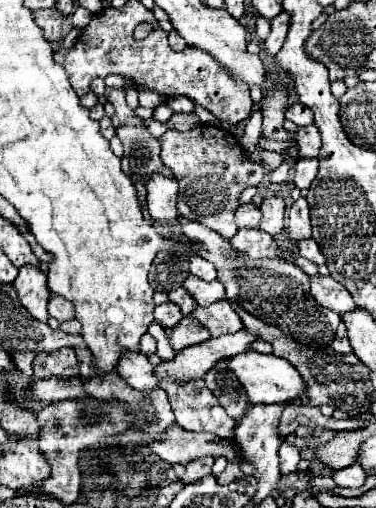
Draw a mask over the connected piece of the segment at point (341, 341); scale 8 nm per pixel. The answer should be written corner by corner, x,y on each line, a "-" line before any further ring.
345,323
339,325
339,329
337,329
337,337
335,337
335,341
331,343
331,347
333,347
337,353
351,353
351,345
349,345
349,339
347,339

